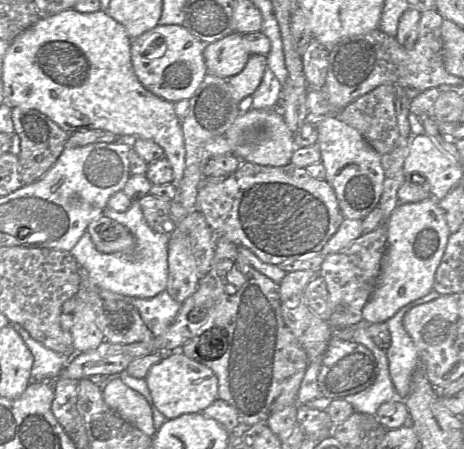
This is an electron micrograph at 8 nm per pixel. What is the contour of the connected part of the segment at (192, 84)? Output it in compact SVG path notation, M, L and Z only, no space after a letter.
M156 25L131 39L131 62L140 83L150 92L170 102L189 100L207 74L203 57L205 43L183 25Z

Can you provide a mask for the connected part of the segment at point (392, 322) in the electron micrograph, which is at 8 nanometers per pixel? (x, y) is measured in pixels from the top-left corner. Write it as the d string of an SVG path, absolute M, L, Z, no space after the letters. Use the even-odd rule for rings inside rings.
M433 289L427 295L402 307L387 320L391 335L391 343L386 350L389 371L397 397L400 399L405 400L408 397L411 391L412 375L418 368L422 368L418 349L404 328L403 318L413 307L430 302L439 296L440 294Z

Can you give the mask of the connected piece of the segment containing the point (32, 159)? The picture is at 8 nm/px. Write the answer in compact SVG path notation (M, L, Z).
M15 106L11 108L14 132L20 139L18 158L19 178L23 185L30 184L45 174L61 155L69 133L47 116L32 108Z

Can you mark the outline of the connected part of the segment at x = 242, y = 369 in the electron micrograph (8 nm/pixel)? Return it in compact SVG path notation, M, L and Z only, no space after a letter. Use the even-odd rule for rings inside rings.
M218 236L210 271L199 278L197 289L181 304L174 322L164 334L156 336L150 342L131 344L114 344L104 340L96 349L76 352L61 369L59 377L78 381L91 376L117 376L136 358L154 352L169 353L177 350L216 374L218 398L235 409L243 427L267 423L274 412L296 405L298 391L308 368L305 350L284 321L279 283L248 265L238 253L236 244Z

